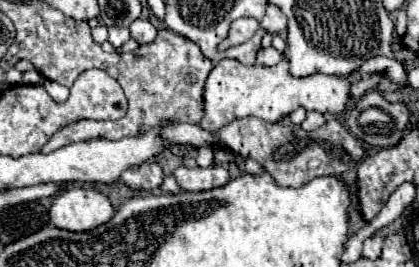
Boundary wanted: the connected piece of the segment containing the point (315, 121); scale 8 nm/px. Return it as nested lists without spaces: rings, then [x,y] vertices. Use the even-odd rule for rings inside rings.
[[[309,111],[309,113],[307,113],[307,119],[301,123],[301,127],[303,127],[305,131],[313,131],[313,129],[321,127],[323,123],[325,123],[325,115],[321,115],[321,113],[317,113],[317,111]]]

